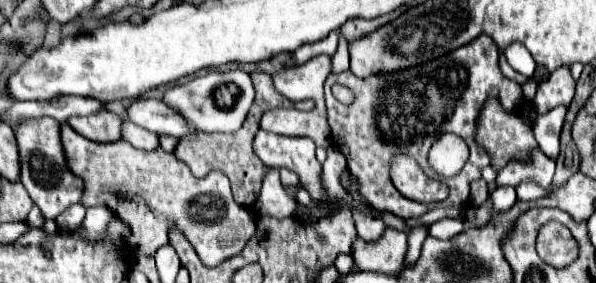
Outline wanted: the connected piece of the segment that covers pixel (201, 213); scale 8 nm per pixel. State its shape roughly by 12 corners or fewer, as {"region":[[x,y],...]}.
{"region":[[62,124],[82,204],[106,204],[146,256],[174,222],[206,266],[254,234],[230,190],[184,162]]}

